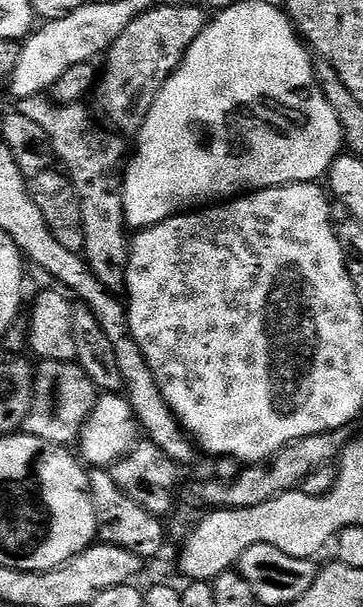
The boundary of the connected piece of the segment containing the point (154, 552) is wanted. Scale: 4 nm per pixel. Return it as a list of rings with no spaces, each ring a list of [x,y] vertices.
[[[95,468],[89,474],[91,480],[91,499],[95,505],[95,518],[99,521],[98,537],[106,545],[125,548],[133,556],[144,560],[155,558],[163,550],[163,545],[168,545],[168,527],[164,519],[157,514],[145,512],[137,500],[129,500],[117,484],[113,484],[110,469]]]

